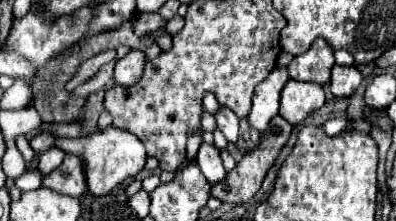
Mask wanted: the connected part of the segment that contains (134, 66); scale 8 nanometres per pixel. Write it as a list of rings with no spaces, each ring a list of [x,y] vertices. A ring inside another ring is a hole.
[[[129,50],[117,64],[115,64],[115,82],[121,86],[133,86],[143,76],[145,52],[143,50]]]

